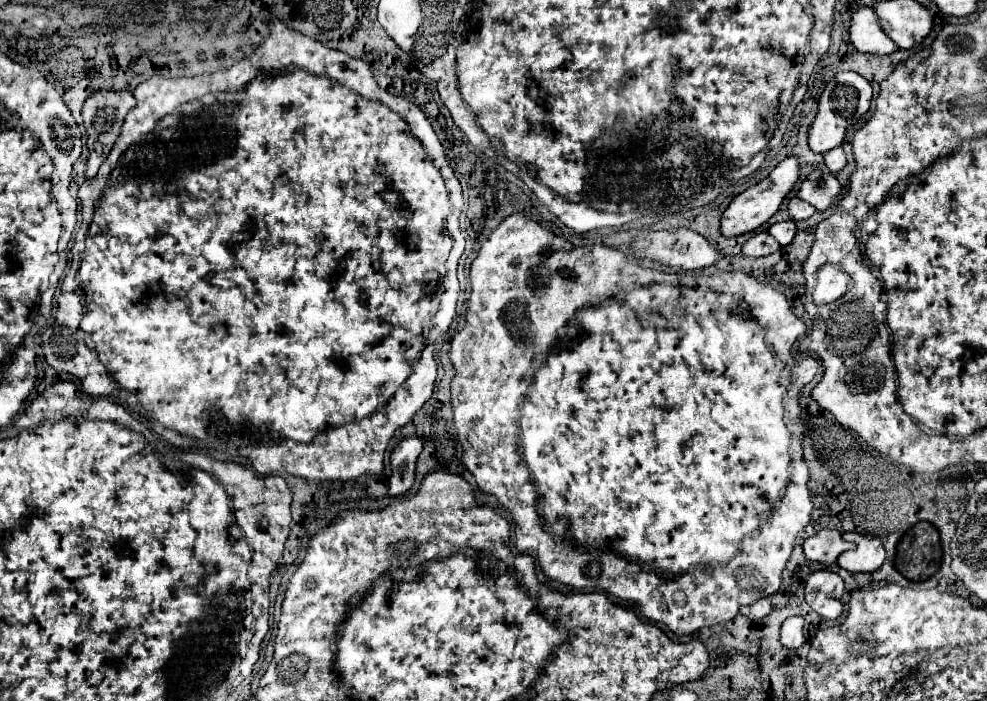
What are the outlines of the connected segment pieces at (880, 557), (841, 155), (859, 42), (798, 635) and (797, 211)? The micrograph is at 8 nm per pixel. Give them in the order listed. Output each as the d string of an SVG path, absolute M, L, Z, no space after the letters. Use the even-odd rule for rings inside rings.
M845 532L843 540L857 544L855 550L839 554L837 564L849 572L875 572L885 562L885 548L879 538L867 538L855 532Z
M837 146L835 150L829 150L829 152L825 154L825 166L827 166L833 174L839 172L845 164L847 164L847 160L845 160L845 152L843 152L841 146Z
M861 6L851 14L849 40L859 52L891 54L897 50L895 42L883 32L877 14L869 6Z
M791 616L781 626L781 644L785 648L799 648L805 642L803 616Z
M793 196L793 198L789 200L789 204L787 204L787 212L789 212L789 216L797 222L797 220L807 220L807 218L811 218L811 216L815 214L815 208L813 208L809 202Z

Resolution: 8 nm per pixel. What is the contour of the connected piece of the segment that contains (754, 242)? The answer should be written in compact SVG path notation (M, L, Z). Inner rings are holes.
M759 232L755 234L753 238L749 238L745 244L743 244L743 254L745 256L751 256L751 258L759 258L759 256L769 256L773 252L777 252L781 246L777 244L777 240L767 234L767 232Z

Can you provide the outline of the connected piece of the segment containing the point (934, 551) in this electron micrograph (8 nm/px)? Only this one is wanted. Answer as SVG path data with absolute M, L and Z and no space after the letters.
M917 522L897 544L895 568L907 580L927 580L941 566L939 532L931 522Z

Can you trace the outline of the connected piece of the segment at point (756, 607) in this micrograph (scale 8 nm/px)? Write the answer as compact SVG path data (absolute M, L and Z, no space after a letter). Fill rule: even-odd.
M761 598L759 602L755 602L755 604L751 604L751 606L741 606L739 612L741 612L743 616L753 618L753 620L765 618L765 616L771 612L771 602L769 602L769 598Z

